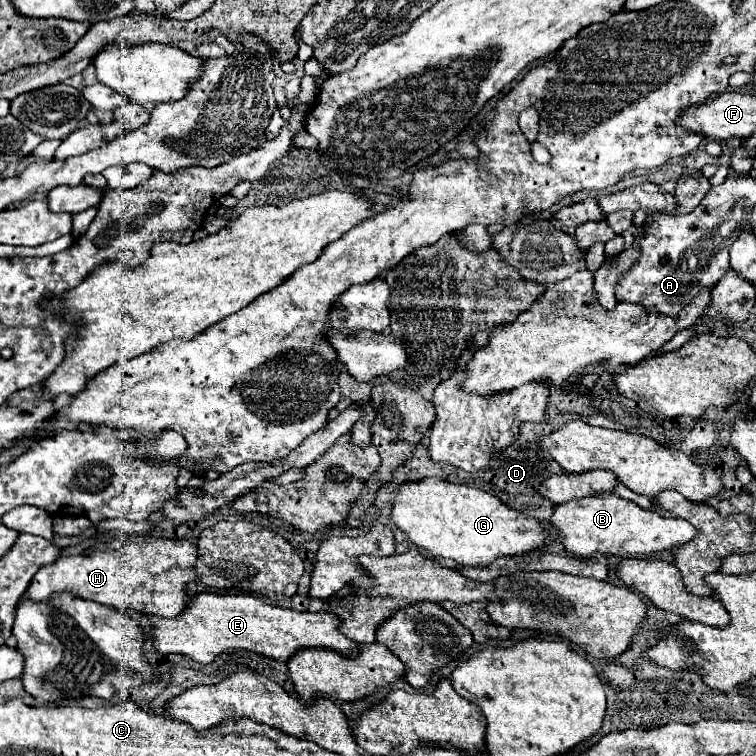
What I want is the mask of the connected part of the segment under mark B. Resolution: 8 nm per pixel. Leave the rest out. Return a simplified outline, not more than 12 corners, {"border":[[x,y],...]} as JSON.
{"border":[[619,495],[571,499],[551,523],[575,557],[647,559],[695,537]]}

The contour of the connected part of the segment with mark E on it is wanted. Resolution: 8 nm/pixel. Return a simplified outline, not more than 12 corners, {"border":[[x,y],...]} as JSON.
{"border":[[197,593],[149,617],[159,653],[203,665],[233,649],[287,663],[309,647],[359,645],[329,611],[243,593]]}

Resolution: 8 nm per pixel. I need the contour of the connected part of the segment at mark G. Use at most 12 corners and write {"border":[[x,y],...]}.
{"border":[[403,483],[391,519],[463,567],[543,549],[549,531],[483,489]]}

